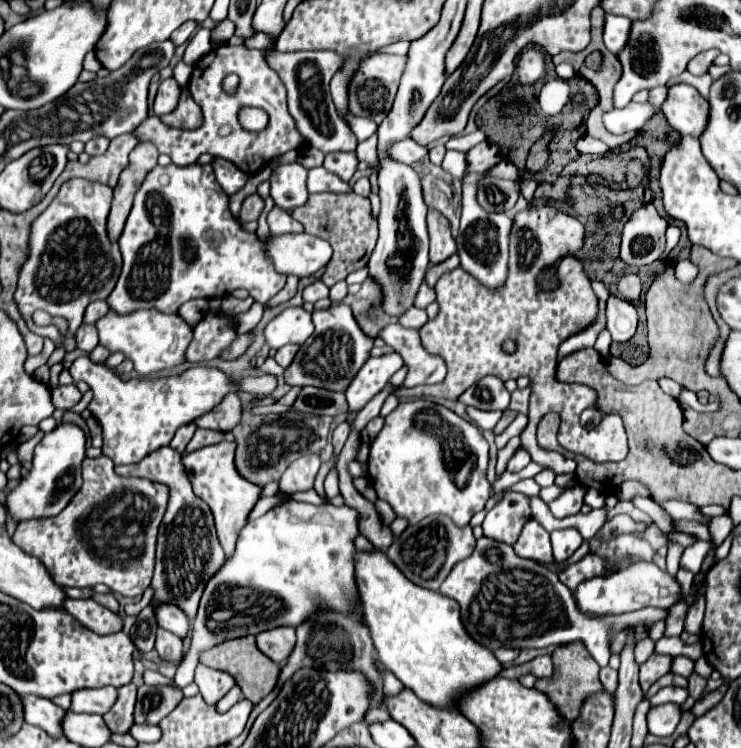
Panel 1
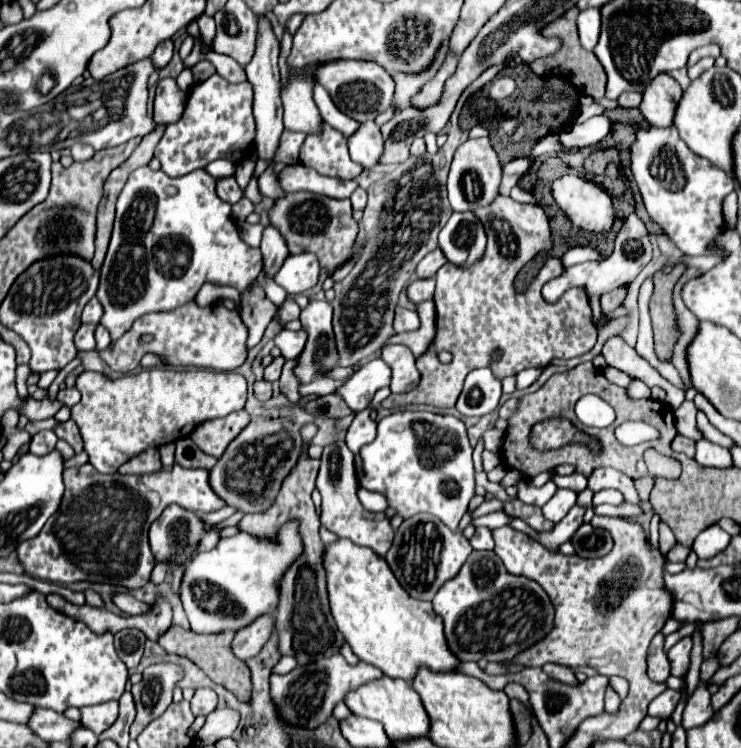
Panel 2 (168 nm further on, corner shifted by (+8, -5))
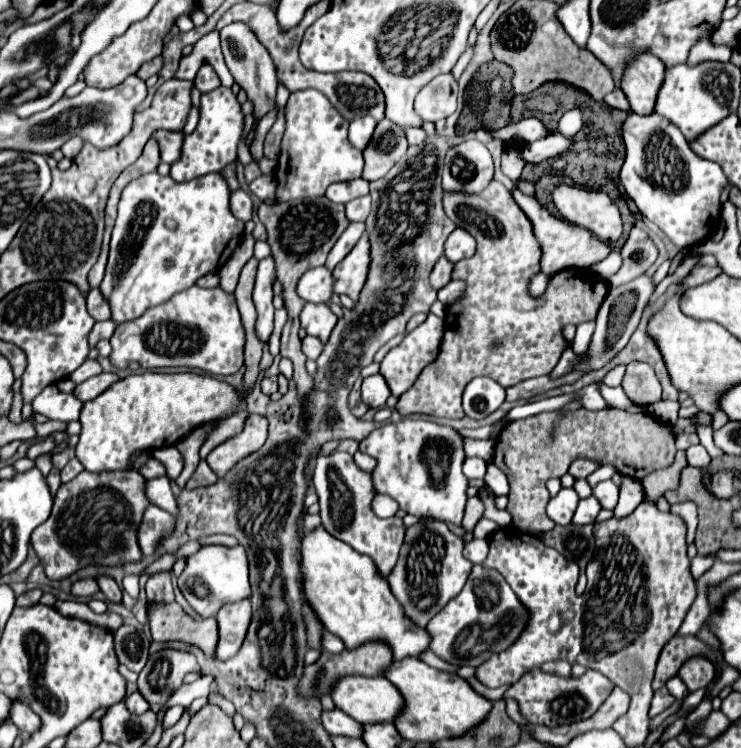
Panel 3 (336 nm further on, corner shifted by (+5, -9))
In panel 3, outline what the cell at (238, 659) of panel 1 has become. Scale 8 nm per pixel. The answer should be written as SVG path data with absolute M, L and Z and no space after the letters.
M176 602L148 606L148 622L154 642L186 642L214 658L218 644L216 618L192 620Z

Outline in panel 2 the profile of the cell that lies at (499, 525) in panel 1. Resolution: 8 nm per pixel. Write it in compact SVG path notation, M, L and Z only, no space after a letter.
M477 528L475 536L469 540L473 550L493 550L493 536L491 536L491 530L489 528Z

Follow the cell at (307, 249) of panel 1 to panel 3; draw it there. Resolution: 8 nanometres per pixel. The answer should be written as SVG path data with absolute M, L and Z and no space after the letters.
M312 268L296 284L296 294L306 302L328 302L332 296L332 272L326 268Z

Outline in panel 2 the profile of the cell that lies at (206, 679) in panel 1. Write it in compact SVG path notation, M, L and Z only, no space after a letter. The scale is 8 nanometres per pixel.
M199 688L191 700L193 716L207 716L217 708L217 694L211 688Z

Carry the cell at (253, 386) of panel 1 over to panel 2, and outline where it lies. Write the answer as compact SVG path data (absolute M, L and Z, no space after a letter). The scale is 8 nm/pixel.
M143 370L111 380L99 372L83 372L77 378L81 402L71 408L71 420L79 426L89 464L103 474L113 474L121 464L147 448L159 448L187 438L201 422L229 416L245 406L247 382L237 372L215 370Z

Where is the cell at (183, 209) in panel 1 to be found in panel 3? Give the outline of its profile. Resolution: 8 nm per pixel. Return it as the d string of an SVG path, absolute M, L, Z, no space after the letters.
M150 172L132 180L124 188L118 202L118 218L112 230L110 258L100 284L100 292L110 304L112 322L116 326L140 318L152 306L168 302L176 292L188 290L198 282L198 278L218 272L228 262L244 232L244 222L236 220L230 212L228 194L230 190L220 174L198 176L190 182L174 182L170 176Z

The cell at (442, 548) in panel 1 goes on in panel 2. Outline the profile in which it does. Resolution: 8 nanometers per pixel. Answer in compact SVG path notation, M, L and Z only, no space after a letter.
M415 514L405 518L403 524L395 532L393 548L387 552L385 560L399 580L399 584L407 590L409 596L417 600L431 602L437 590L451 578L457 576L469 554L473 552L469 540L461 532L449 530L439 518L429 514Z

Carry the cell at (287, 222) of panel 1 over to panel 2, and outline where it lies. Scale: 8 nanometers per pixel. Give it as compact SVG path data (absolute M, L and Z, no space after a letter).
M267 226L265 232L263 232L261 254L263 254L263 272L265 272L265 276L273 278L277 274L277 268L281 268L281 264L289 256L289 252L285 248L285 238L279 232L275 232L273 226Z

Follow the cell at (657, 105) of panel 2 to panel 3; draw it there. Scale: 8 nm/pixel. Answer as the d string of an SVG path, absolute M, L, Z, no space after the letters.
M642 54L638 60L628 64L622 80L622 90L636 114L648 116L654 112L656 92L660 92L664 72L666 66L652 54Z

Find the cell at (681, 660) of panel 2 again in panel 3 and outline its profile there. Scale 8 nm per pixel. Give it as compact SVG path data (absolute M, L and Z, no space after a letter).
M694 656L692 660L684 662L678 676L684 680L690 692L694 692L698 688L706 688L708 682L714 678L714 664L704 656Z

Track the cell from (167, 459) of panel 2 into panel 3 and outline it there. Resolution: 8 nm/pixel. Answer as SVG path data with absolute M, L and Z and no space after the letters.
M150 458L142 468L140 468L140 474L144 474L146 478L160 478L160 476L166 476L166 468L160 460L156 458Z

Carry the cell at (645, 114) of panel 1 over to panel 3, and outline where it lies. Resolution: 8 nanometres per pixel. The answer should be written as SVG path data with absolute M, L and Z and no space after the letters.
M552 134L548 138L536 140L532 144L524 146L524 160L528 164L536 164L536 162L552 162L554 158L560 158L562 154L566 154L570 150L570 146L574 144L572 136L562 136L562 134Z

